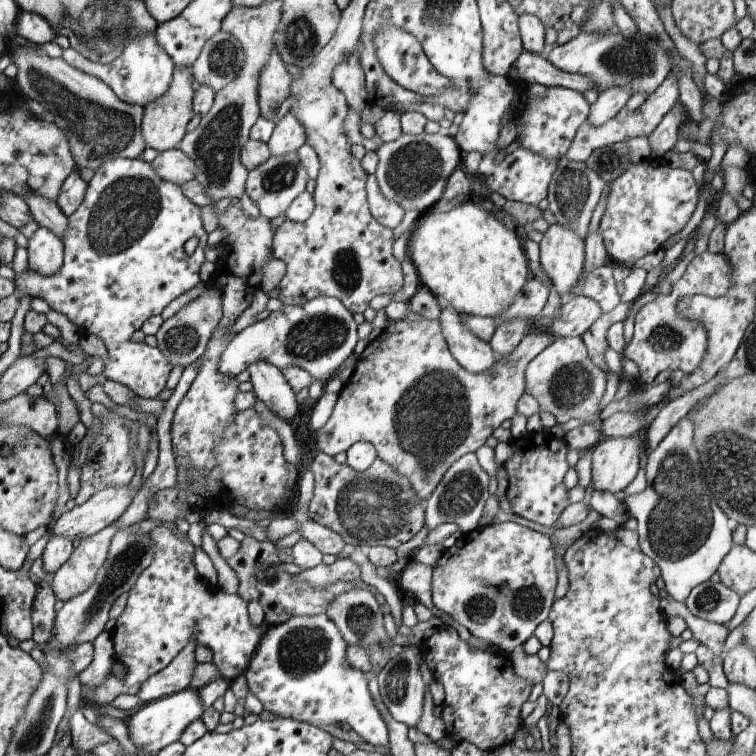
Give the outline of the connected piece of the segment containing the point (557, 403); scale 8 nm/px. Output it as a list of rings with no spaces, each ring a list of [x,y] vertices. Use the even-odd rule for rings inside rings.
[[[580,337],[556,339],[529,363],[526,370],[526,393],[532,394],[540,406],[540,412],[552,412],[558,423],[582,420],[585,424],[598,424],[602,431],[603,420],[598,416],[600,400],[604,396],[607,378],[588,356]]]

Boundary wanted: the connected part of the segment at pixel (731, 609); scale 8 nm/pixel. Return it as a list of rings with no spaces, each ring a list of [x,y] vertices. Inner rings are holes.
[[[712,579],[698,584],[692,589],[692,592],[686,598],[685,606],[687,609],[698,618],[709,620],[718,624],[726,624],[734,618],[738,604],[740,604],[741,596],[736,594],[734,590],[728,588],[722,580],[715,582]]]

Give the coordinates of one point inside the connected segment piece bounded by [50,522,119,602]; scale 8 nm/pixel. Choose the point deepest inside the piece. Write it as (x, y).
(76, 576)

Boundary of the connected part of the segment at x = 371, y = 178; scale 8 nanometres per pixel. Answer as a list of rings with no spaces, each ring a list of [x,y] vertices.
[[[369,173],[366,182],[366,200],[368,209],[374,218],[378,218],[378,222],[382,222],[382,226],[390,229],[398,227],[405,215],[402,206],[398,206],[392,200],[386,200],[380,192],[376,173]]]

